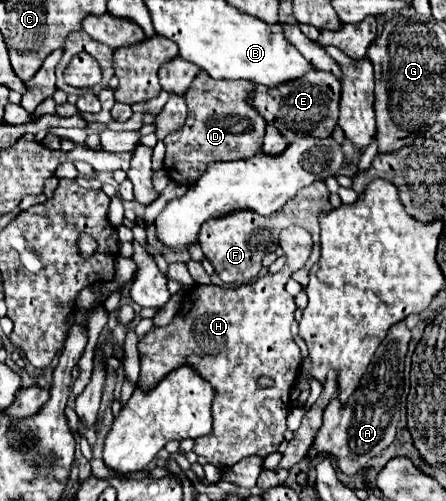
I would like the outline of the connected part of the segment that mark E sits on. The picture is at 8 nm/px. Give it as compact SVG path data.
M311 70L307 72L307 76L301 76L299 80L289 80L287 84L279 84L279 88L255 86L255 90L247 96L247 104L253 106L267 120L263 152L271 156L281 154L297 134L299 136L313 134L317 138L331 136L339 118L339 98L341 98L339 94L341 94L341 82L331 72L319 72L319 70Z

